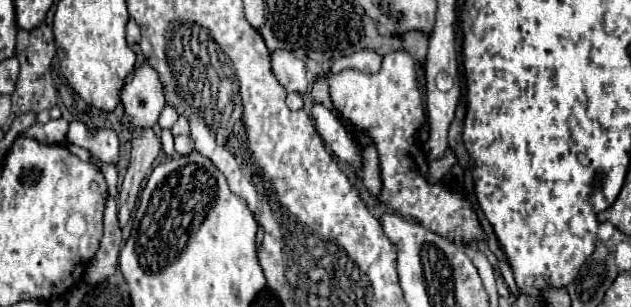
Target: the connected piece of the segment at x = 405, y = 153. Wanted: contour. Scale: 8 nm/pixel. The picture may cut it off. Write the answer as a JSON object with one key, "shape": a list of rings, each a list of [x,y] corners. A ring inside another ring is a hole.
{"shape":[[[393,51],[383,57],[383,65],[377,73],[361,73],[345,69],[329,77],[329,89],[335,109],[353,127],[365,131],[379,153],[381,165],[381,193],[379,203],[387,205],[403,217],[417,219],[429,231],[435,231],[443,239],[457,245],[467,245],[485,239],[485,231],[471,201],[461,191],[451,191],[443,181],[429,183],[429,163],[421,145],[417,143],[417,131],[425,123],[423,91],[417,77],[417,63],[407,51]]]}

